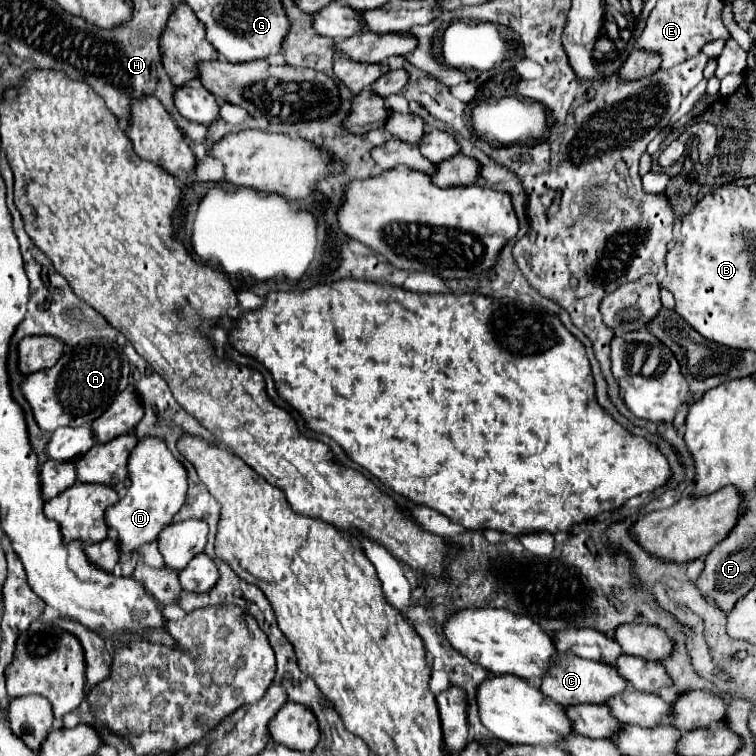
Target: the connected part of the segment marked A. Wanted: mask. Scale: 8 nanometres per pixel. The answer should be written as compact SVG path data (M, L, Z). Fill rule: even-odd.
M83 340L77 346L65 350L53 368L45 368L25 376L21 392L33 410L33 418L45 432L55 432L61 426L87 426L99 418L129 386L129 362L111 340Z

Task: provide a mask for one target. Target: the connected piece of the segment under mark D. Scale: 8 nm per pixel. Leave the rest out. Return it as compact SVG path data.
M161 438L139 440L135 450L131 452L127 470L131 486L127 488L125 498L121 498L105 512L109 528L117 530L117 544L121 554L137 552L137 548L141 548L143 544L157 540L159 532L167 524L171 524L173 516L183 506L187 492L187 472L181 462L169 452Z

